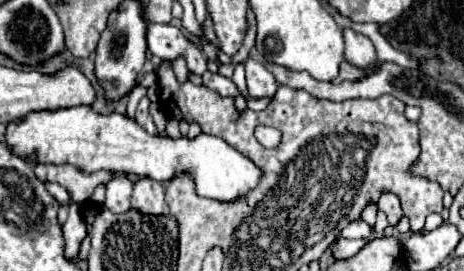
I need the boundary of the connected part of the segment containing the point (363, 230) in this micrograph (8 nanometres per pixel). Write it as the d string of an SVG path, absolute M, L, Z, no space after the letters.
M357 218L347 228L343 228L341 236L343 238L365 238L365 236L371 238L373 236L373 228L363 218Z

